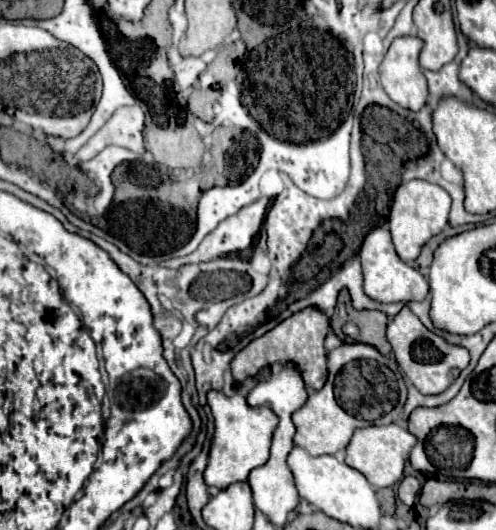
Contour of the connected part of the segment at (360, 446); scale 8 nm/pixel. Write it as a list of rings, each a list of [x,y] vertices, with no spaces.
[[[396,423],[390,425],[370,425],[366,429],[354,431],[348,447],[346,447],[346,463],[360,471],[376,489],[394,487],[404,477],[404,465],[408,459],[410,449],[416,445],[416,437],[408,431],[398,427]]]

